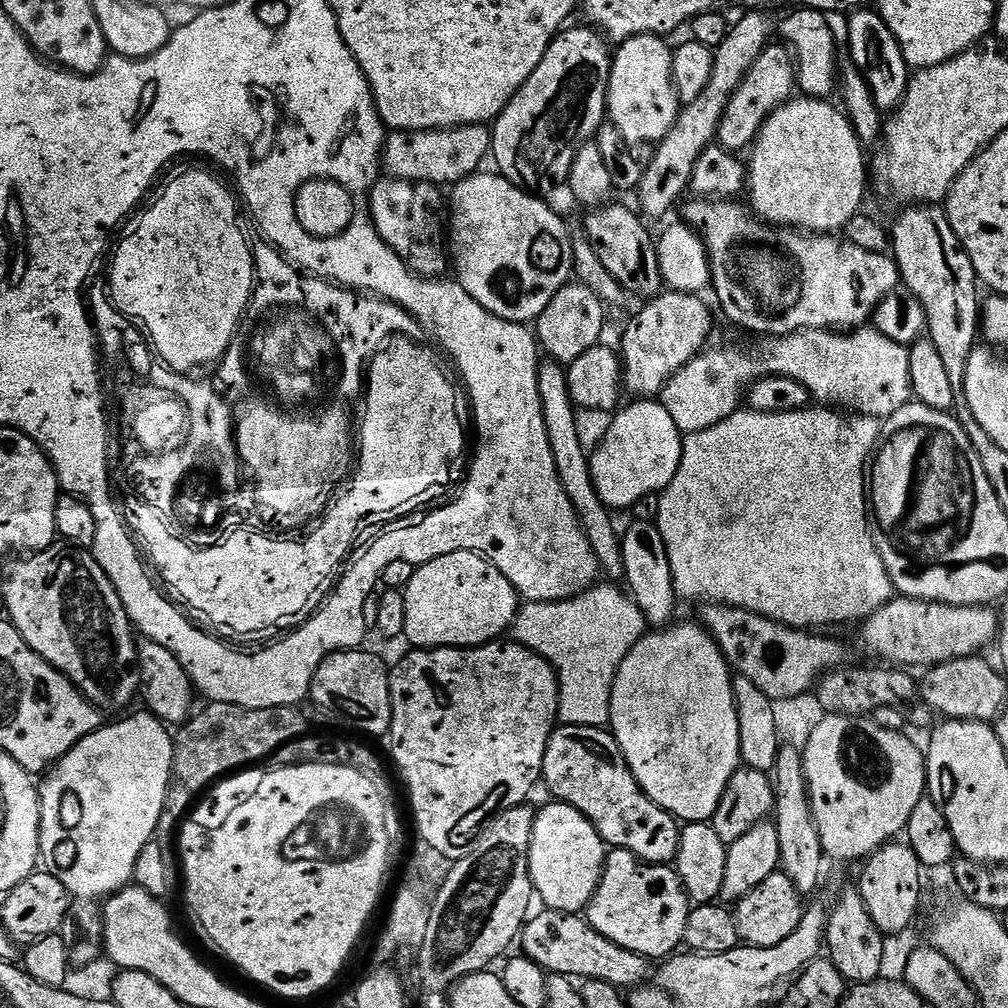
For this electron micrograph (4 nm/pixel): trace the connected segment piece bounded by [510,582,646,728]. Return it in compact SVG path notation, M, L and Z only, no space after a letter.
M603 582L597 583L581 596L559 602L521 603L510 629L515 643L536 652L552 665L556 681L560 684L560 724L573 724L587 728L602 728L609 723L612 715L612 687L618 670L633 646L645 635L646 621L642 610L627 591L619 592Z

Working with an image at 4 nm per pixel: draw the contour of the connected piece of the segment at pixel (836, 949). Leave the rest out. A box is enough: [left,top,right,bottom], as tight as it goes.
[825,887,885,984]

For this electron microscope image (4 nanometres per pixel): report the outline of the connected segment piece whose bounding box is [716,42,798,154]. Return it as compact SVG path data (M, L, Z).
M773 42L768 45L767 50L760 55L758 62L746 74L742 86L734 94L726 114L722 116L722 122L718 128L716 140L720 147L727 152L737 154L751 149L759 136L764 123L789 100L797 95L798 85L796 82L796 61L793 53L783 43Z

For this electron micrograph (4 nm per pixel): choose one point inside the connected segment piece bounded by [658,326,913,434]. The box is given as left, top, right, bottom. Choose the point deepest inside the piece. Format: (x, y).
(863, 372)

